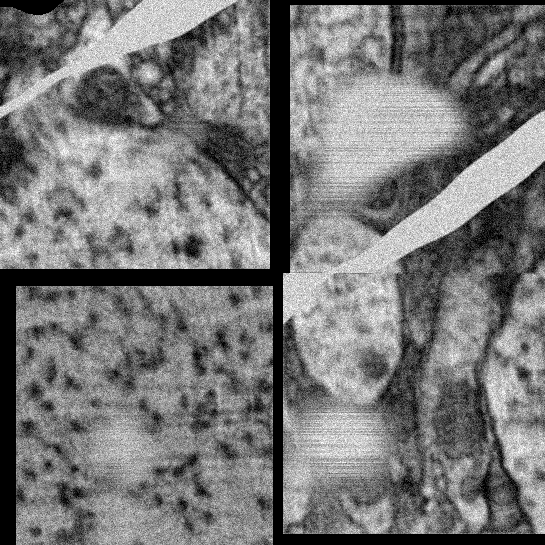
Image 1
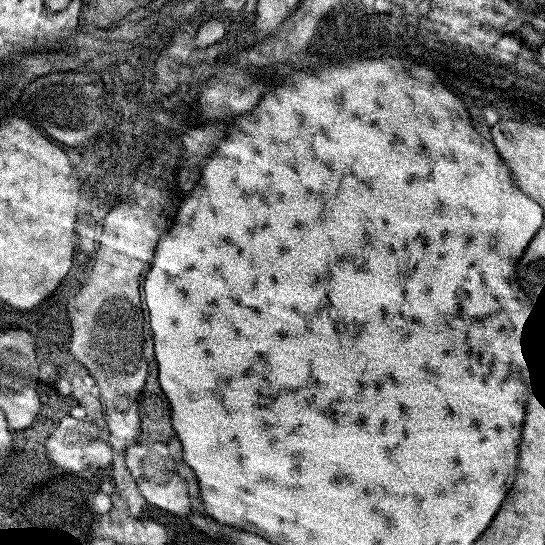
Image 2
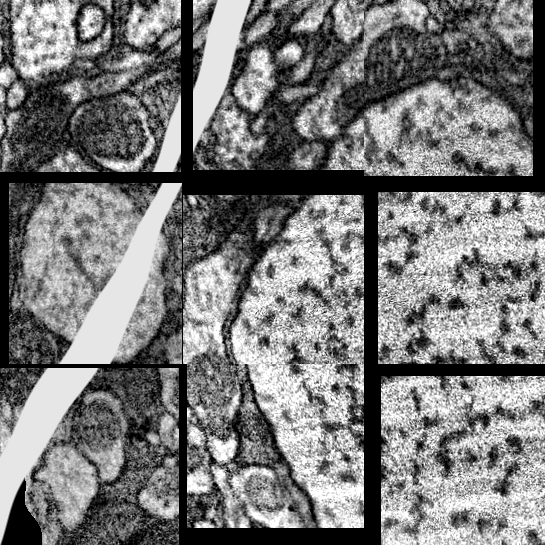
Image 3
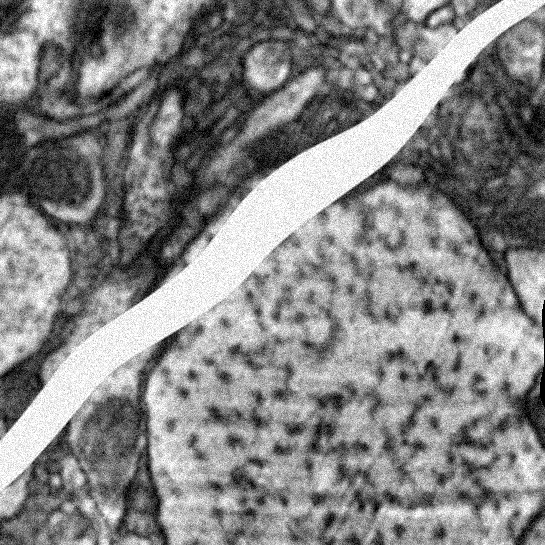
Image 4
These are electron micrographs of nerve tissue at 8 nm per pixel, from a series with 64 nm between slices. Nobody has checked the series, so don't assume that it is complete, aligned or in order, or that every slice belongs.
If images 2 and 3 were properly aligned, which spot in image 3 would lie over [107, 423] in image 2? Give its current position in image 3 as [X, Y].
[208, 449]

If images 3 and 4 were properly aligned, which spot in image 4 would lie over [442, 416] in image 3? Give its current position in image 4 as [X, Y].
[332, 495]

